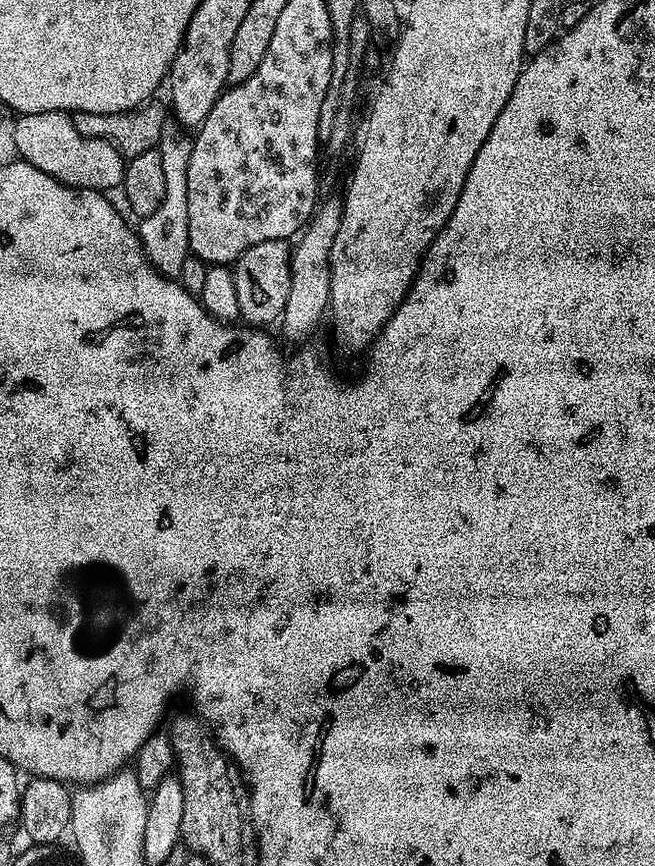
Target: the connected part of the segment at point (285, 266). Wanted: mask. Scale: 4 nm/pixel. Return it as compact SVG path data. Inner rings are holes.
M271 240L258 242L234 262L234 273L237 284L237 304L240 315L249 325L275 325L284 313L286 298L290 295L290 262L293 245L288 240Z

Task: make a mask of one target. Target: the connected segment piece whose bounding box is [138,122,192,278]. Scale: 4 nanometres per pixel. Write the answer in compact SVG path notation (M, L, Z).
M166 123L158 145L165 174L165 194L162 196L158 208L148 217L141 219L138 224L140 244L144 248L144 253L148 255L148 261L164 276L173 278L179 277L182 264L190 255L188 247L190 214L186 210L186 170L188 169L192 140L188 138L184 140L183 134L180 133L181 125L176 124Z

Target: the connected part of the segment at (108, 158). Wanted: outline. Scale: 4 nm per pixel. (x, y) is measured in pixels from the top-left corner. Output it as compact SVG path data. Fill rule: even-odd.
M64 112L22 114L16 120L12 132L12 140L17 150L15 153L28 164L72 187L92 188L103 192L121 187L126 164L122 153L111 141L80 134L71 117Z

